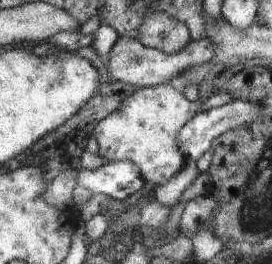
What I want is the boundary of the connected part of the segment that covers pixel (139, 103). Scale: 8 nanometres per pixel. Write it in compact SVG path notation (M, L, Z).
M164 82L156 87L138 87L122 102L120 110L102 120L92 132L99 145L98 154L109 161L132 161L142 172L142 180L157 186L165 185L185 165L185 155L178 150L177 137L200 110L201 102L189 102L173 83Z

